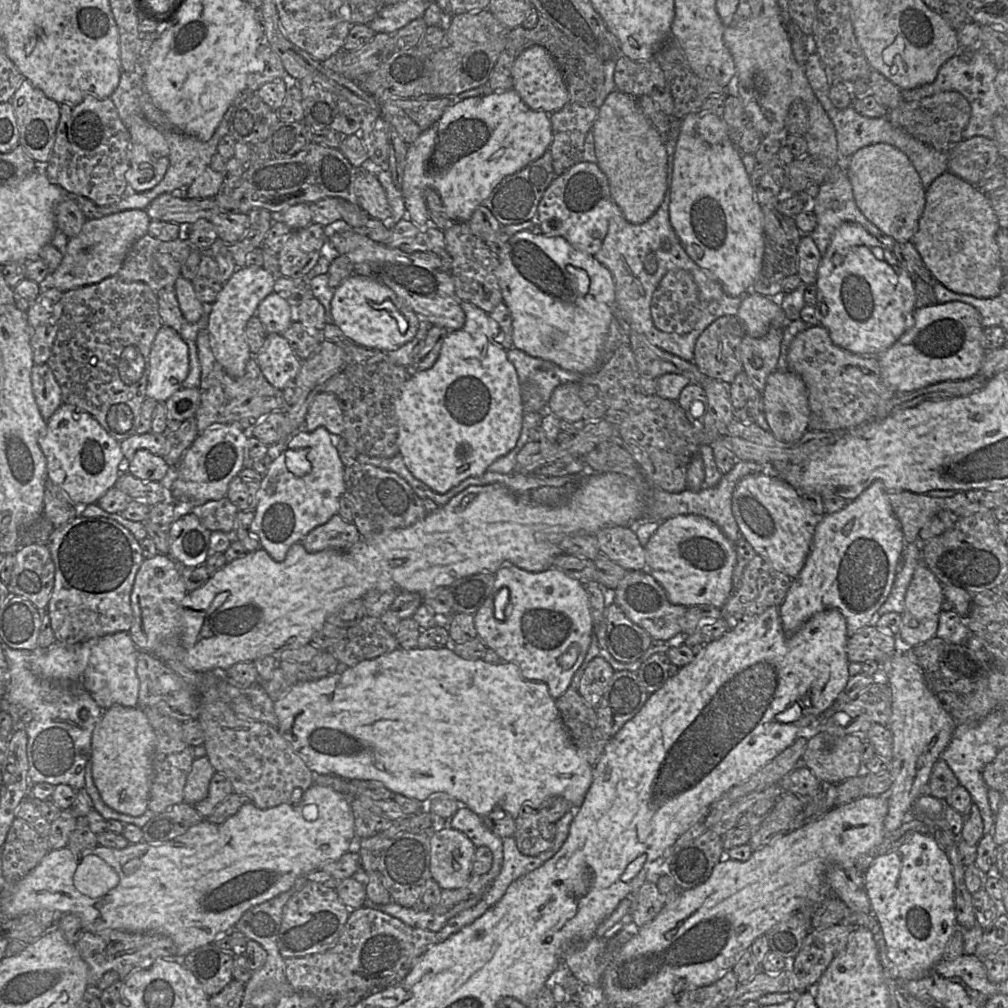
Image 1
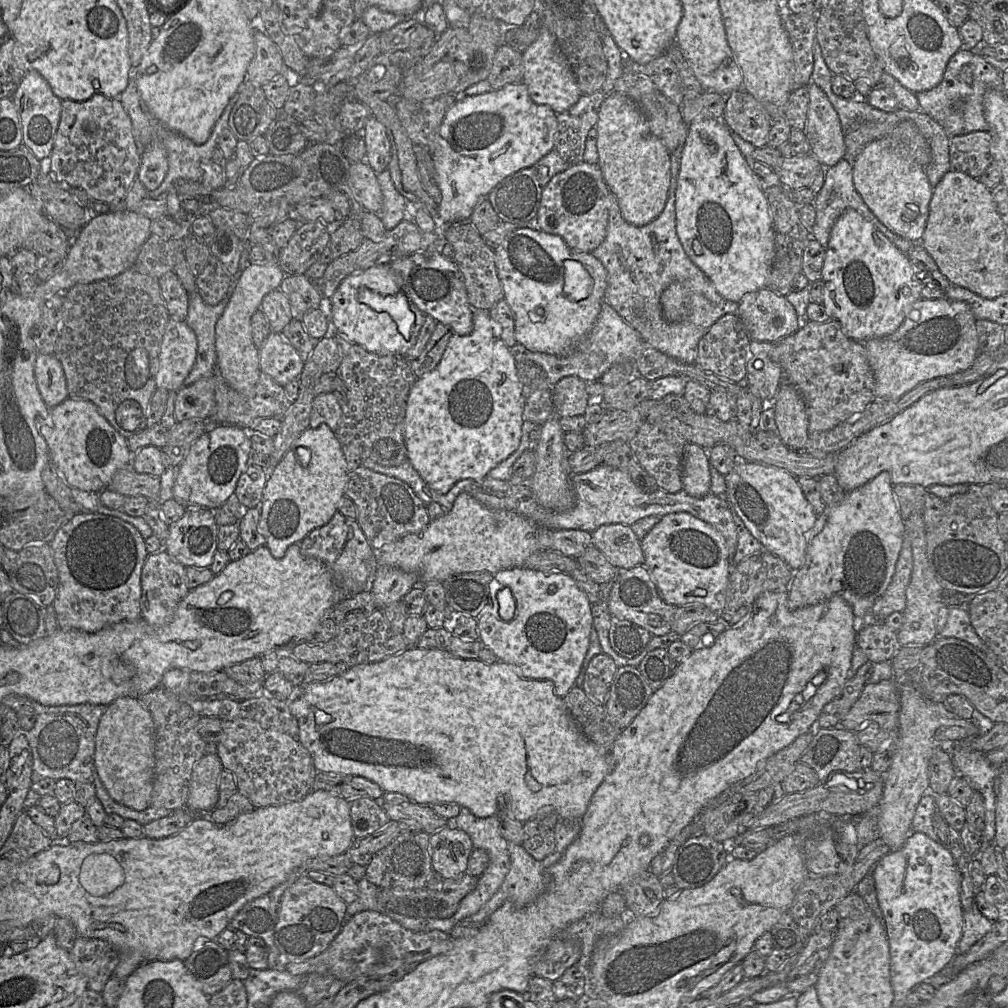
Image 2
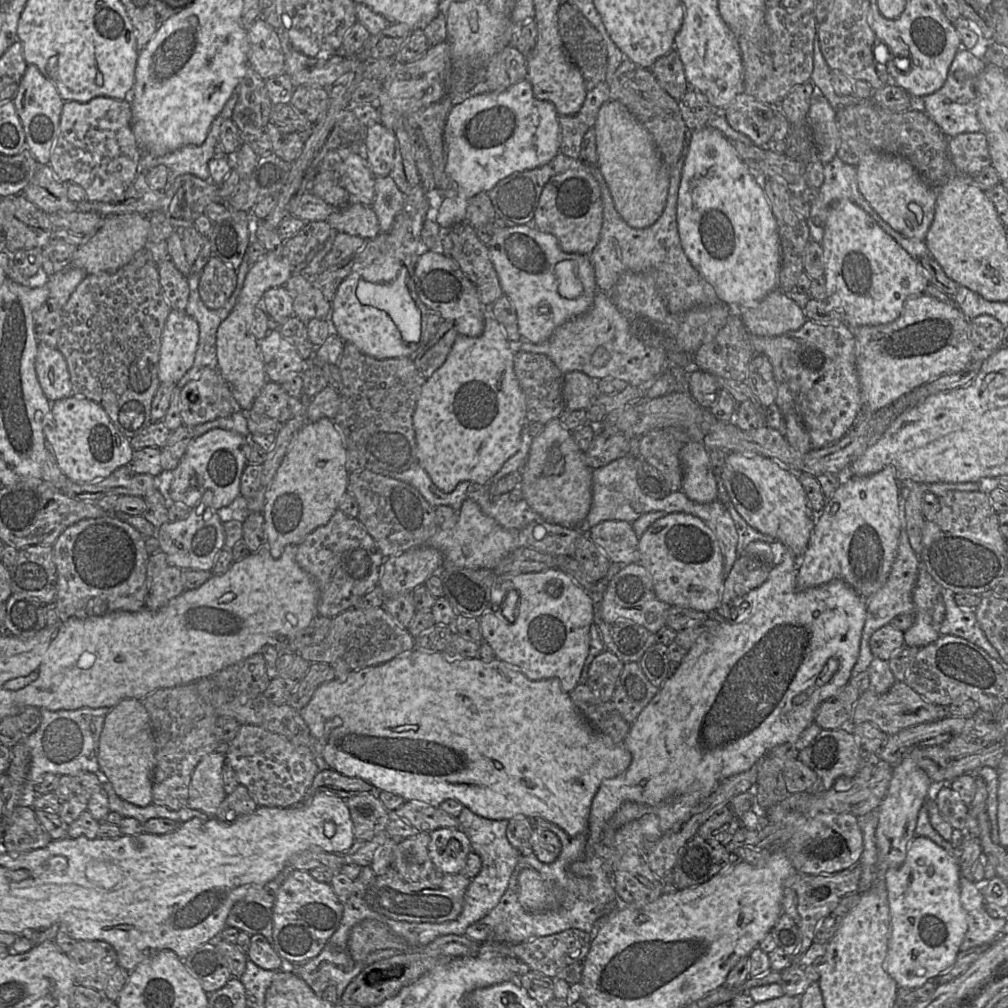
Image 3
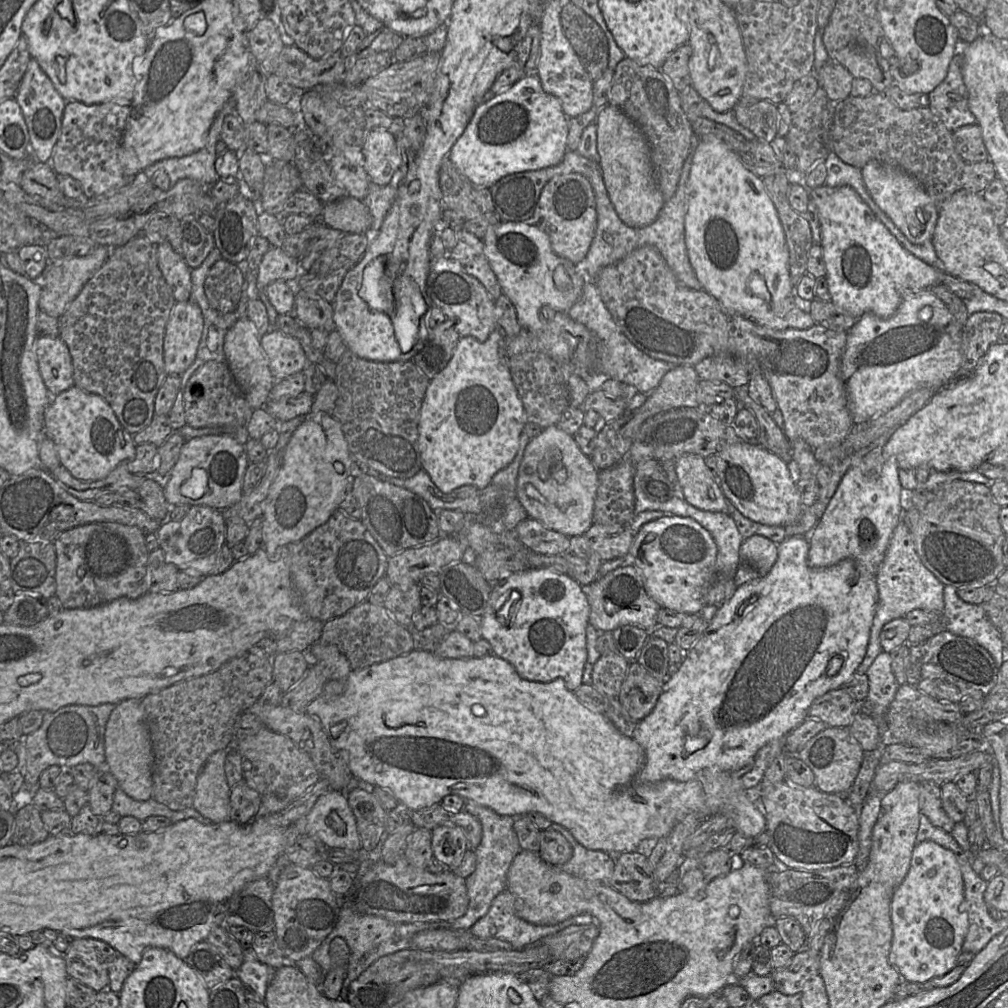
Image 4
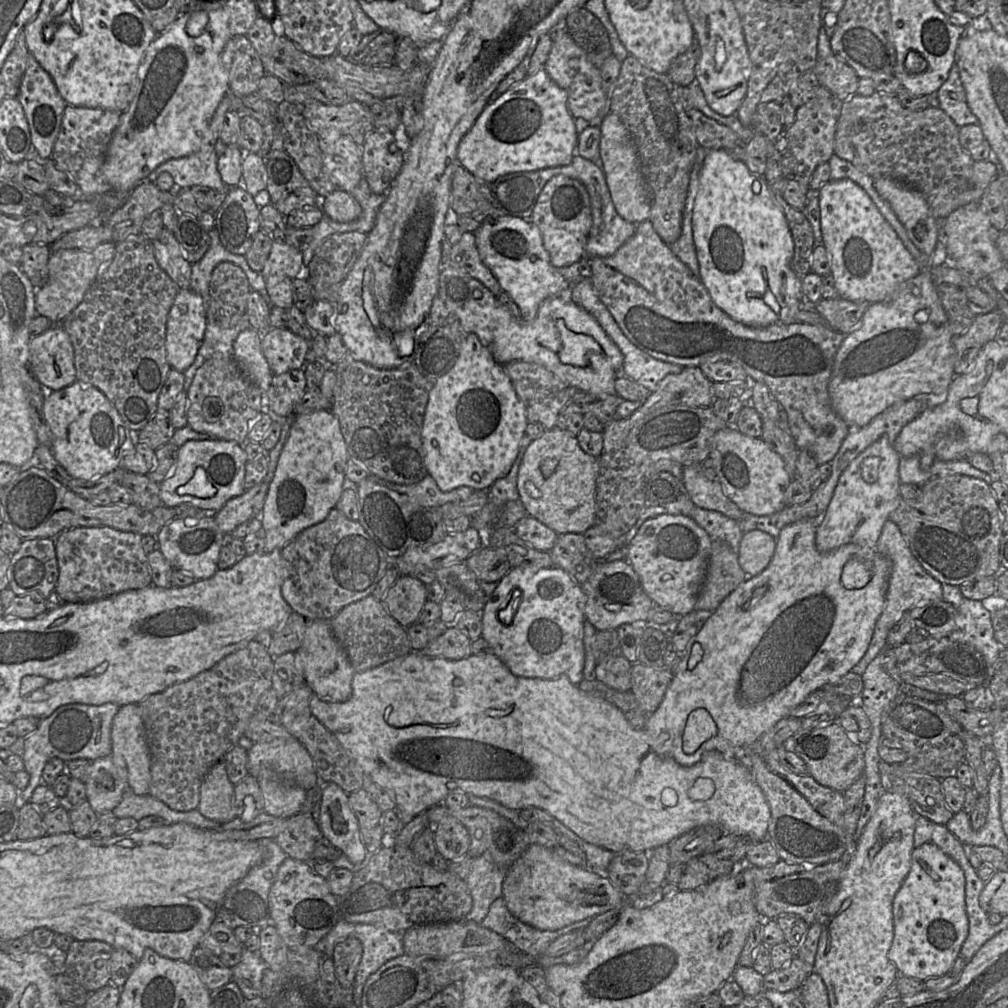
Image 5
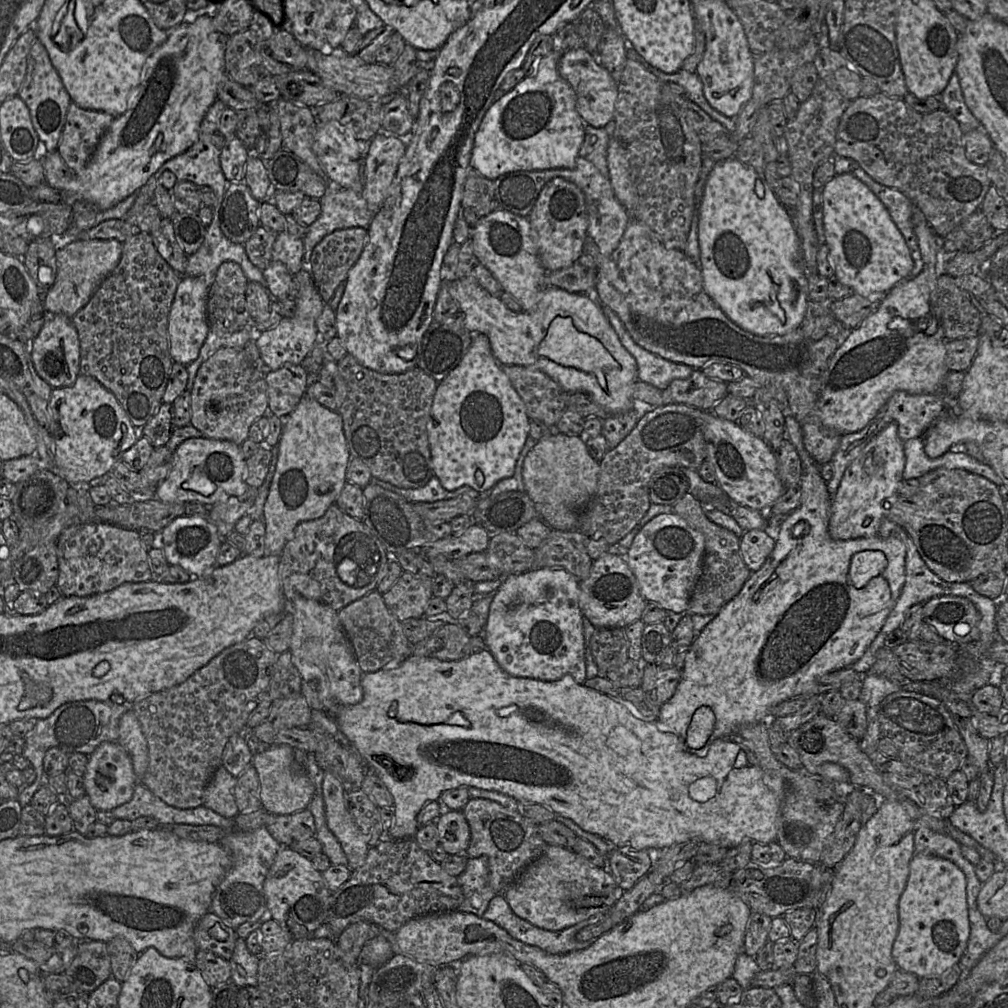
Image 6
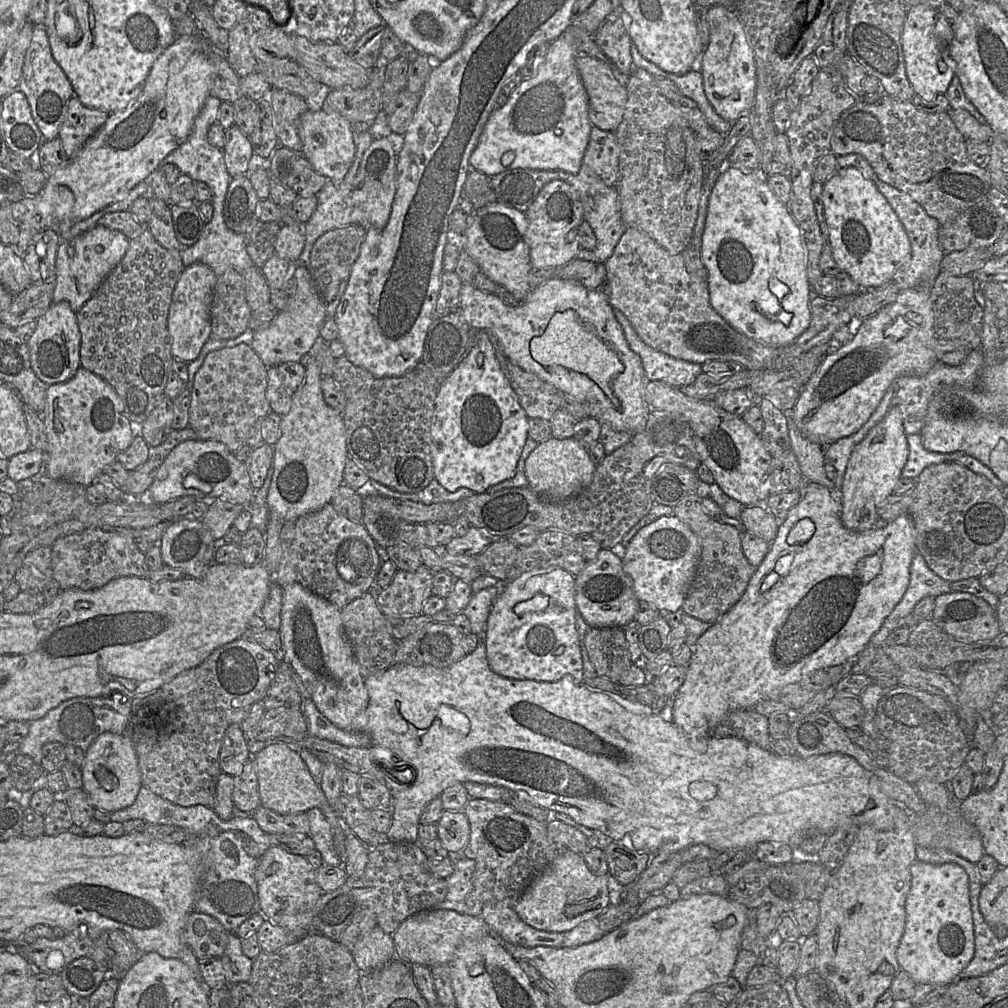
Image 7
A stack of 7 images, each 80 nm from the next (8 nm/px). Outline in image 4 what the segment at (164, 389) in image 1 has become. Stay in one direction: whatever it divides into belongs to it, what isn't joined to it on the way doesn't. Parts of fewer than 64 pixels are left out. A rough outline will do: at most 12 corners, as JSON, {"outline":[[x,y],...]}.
{"outline":[[176,302],[166,324],[168,375],[194,362],[203,331],[200,307]]}

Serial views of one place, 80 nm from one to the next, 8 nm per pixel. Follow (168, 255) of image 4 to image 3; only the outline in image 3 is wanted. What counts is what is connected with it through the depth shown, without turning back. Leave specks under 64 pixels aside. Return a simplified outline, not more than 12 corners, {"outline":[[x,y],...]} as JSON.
{"outline":[[171,259],[157,265],[164,297],[184,311],[188,277]]}

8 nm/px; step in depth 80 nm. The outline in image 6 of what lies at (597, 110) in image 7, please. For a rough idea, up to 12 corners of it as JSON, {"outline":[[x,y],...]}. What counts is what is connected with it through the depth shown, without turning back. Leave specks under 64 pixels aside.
{"outline":[[584,48],[558,72],[586,125],[615,135],[618,82]]}

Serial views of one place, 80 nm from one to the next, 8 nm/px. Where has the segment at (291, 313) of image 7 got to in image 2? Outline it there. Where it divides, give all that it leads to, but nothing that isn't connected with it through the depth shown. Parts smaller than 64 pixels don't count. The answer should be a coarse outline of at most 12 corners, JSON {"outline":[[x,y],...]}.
{"outline":[[281,333],[259,348],[261,372],[281,386],[299,378],[304,363]]}

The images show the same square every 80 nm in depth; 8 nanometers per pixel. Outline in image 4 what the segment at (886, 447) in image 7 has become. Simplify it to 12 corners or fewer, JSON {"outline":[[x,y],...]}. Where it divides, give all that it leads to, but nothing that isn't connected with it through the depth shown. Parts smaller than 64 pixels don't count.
{"outline":[[897,460],[847,471],[809,542],[811,567],[877,574],[905,499]]}

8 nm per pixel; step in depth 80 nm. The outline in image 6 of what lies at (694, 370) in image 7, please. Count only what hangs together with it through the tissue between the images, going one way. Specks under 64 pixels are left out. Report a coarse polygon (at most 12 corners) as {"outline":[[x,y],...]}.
{"outline":[[601,306],[636,361],[638,381],[664,390],[695,370],[636,344],[619,317]]}

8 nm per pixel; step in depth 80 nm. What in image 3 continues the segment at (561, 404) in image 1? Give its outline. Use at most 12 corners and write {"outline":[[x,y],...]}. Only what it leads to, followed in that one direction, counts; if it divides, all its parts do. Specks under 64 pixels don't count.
{"outline":[[583,372],[563,376],[565,409],[586,410],[597,380]]}

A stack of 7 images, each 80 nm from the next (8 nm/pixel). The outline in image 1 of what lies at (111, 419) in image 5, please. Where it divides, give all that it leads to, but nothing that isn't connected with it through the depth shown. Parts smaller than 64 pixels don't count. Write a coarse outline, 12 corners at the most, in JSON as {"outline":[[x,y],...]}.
{"outline":[[62,403],[38,444],[74,504],[115,485],[120,442]]}

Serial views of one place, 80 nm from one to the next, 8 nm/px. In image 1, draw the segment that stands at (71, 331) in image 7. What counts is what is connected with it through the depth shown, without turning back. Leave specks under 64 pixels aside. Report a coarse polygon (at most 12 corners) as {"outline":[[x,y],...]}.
{"outline":[[46,363],[33,364],[31,384],[47,421],[62,404],[61,388]]}

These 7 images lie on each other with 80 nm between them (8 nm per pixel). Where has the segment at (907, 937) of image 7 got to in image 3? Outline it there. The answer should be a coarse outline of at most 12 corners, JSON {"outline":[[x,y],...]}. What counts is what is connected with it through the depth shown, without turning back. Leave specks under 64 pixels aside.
{"outline":[[914,837],[885,876],[885,969],[916,989],[967,931],[956,857]]}

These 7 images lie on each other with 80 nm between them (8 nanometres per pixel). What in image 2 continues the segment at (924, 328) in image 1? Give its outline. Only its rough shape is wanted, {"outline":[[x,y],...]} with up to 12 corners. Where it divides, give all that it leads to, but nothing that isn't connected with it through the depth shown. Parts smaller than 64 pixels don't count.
{"outline":[[921,298],[897,331],[864,343],[877,400],[968,369],[967,303]]}

